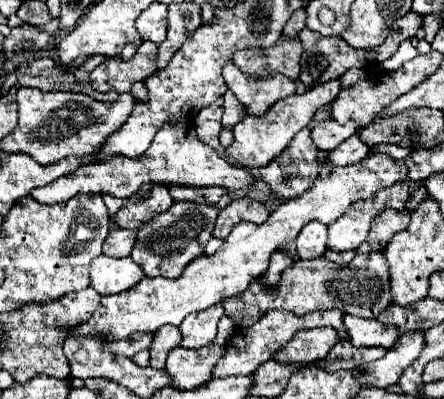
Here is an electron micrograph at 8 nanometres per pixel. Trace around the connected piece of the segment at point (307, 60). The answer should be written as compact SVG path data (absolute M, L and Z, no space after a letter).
M303 28L299 38L301 38L303 50L305 50L303 56L301 56L301 76L299 76L299 80L305 86L317 86L317 84L329 82L333 78L339 78L353 66L365 68L365 66L373 64L373 58L375 58L373 50L355 50L339 36L321 36L319 32L313 32L309 28Z

